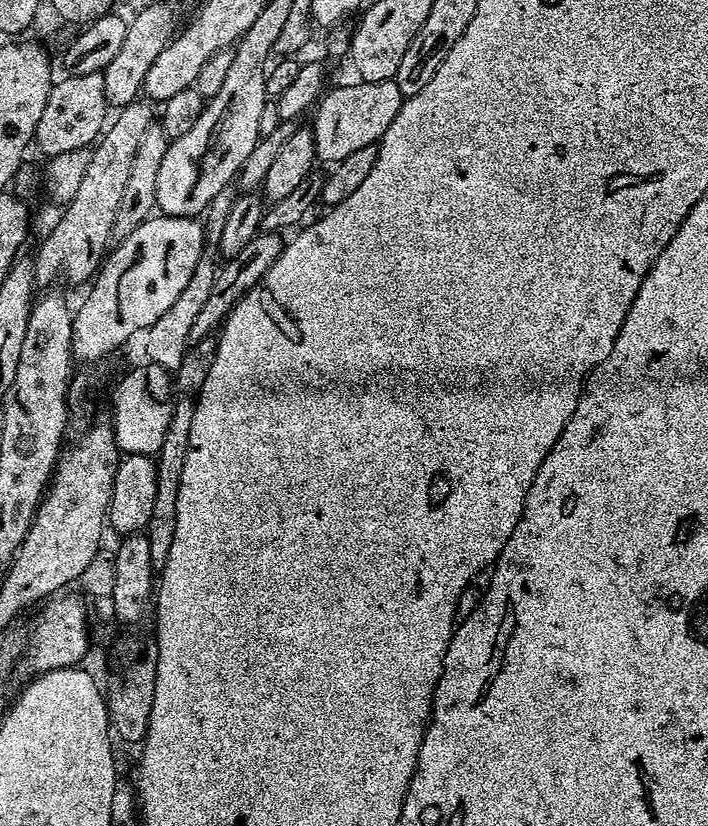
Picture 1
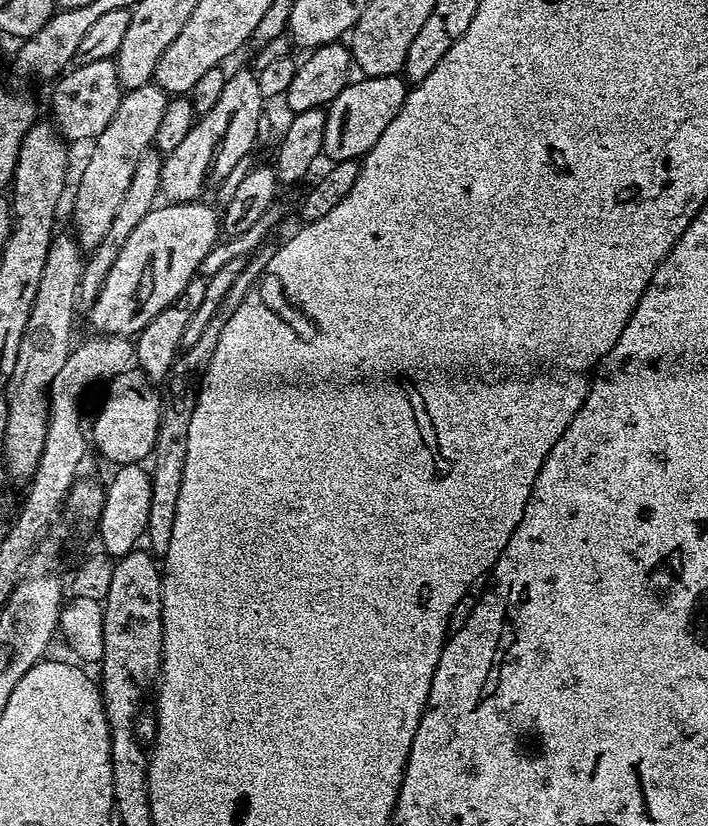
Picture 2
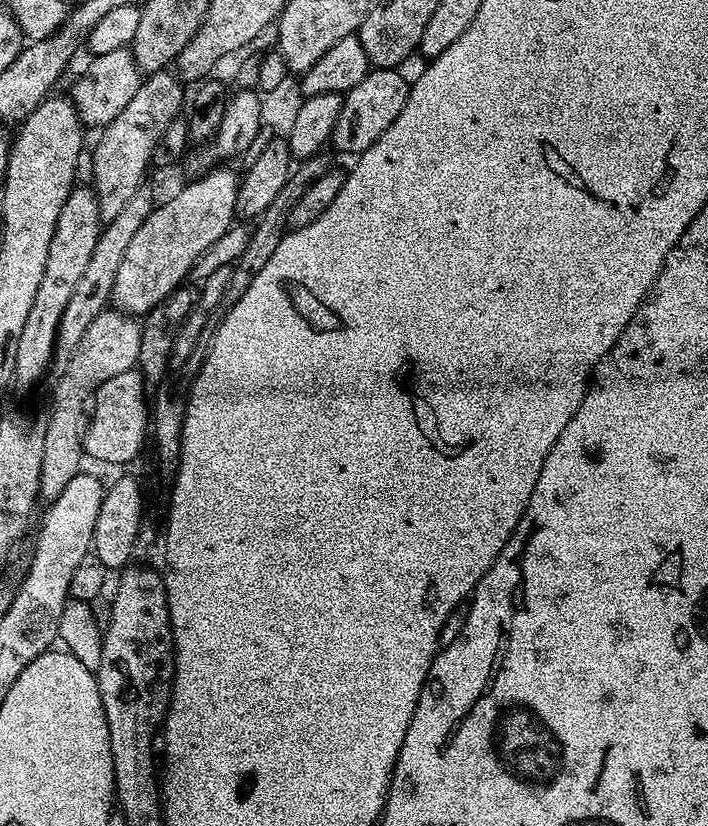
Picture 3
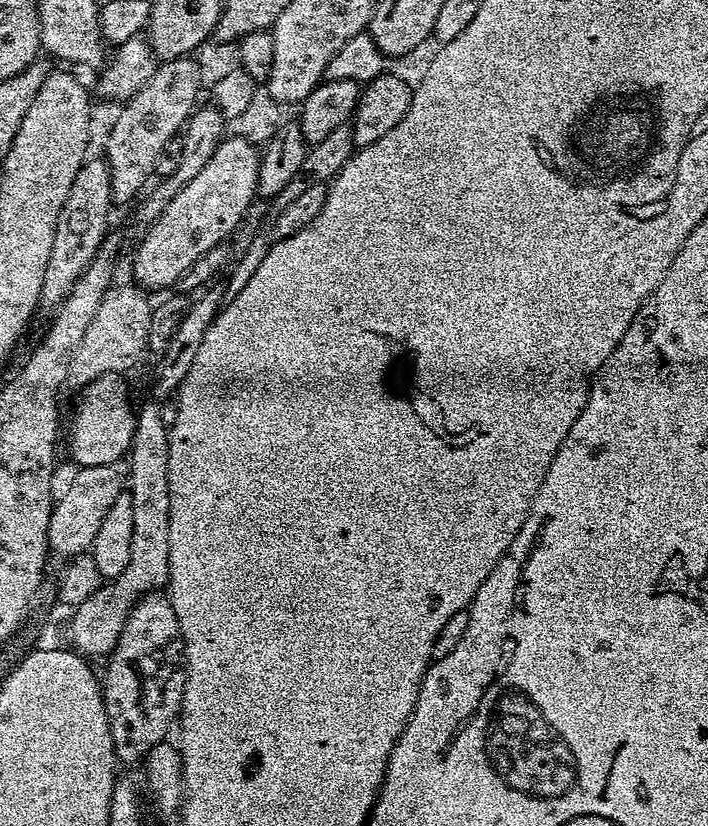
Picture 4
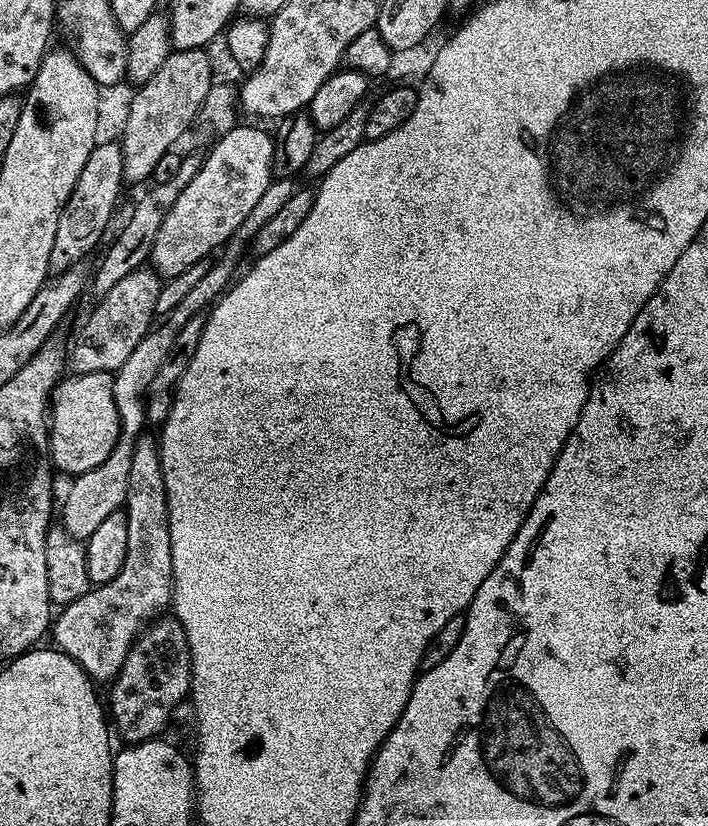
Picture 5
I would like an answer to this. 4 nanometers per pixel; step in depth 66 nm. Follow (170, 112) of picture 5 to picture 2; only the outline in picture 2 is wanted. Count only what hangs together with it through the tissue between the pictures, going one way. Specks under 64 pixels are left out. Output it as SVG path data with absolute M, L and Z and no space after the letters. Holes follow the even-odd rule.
M154 82L127 89L121 95L118 110L114 110L114 118L110 118L110 126L106 126L106 130L96 136L91 145L92 153L89 154L88 161L80 172L80 181L76 184L76 197L72 200L72 224L76 227L74 235L81 249L96 248L98 242L106 238L106 230L110 230L110 222L114 222L114 214L118 214L118 205L122 203L122 198L126 198L130 178L134 178L134 170L138 170L138 160L142 158L142 154L146 154L148 148L153 147L158 134L158 122L166 111L169 99L169 93L162 91Z

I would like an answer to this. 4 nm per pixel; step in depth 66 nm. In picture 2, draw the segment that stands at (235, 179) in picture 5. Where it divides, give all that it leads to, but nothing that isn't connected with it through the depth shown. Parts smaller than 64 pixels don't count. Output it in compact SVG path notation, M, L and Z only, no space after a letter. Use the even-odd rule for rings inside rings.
M164 202L152 208L150 214L134 226L114 266L110 266L110 274L106 274L102 290L98 290L98 298L87 309L93 333L135 337L198 276L202 258L210 254L222 236L221 213L211 203L204 203Z

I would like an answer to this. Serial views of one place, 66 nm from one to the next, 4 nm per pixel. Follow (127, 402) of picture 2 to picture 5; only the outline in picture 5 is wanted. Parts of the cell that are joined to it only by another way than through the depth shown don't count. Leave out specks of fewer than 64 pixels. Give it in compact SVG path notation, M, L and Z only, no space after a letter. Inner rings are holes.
M113 373L72 374L56 385L50 401L47 455L57 473L69 472L69 477L75 478L86 471L94 470L114 450L119 430Z

